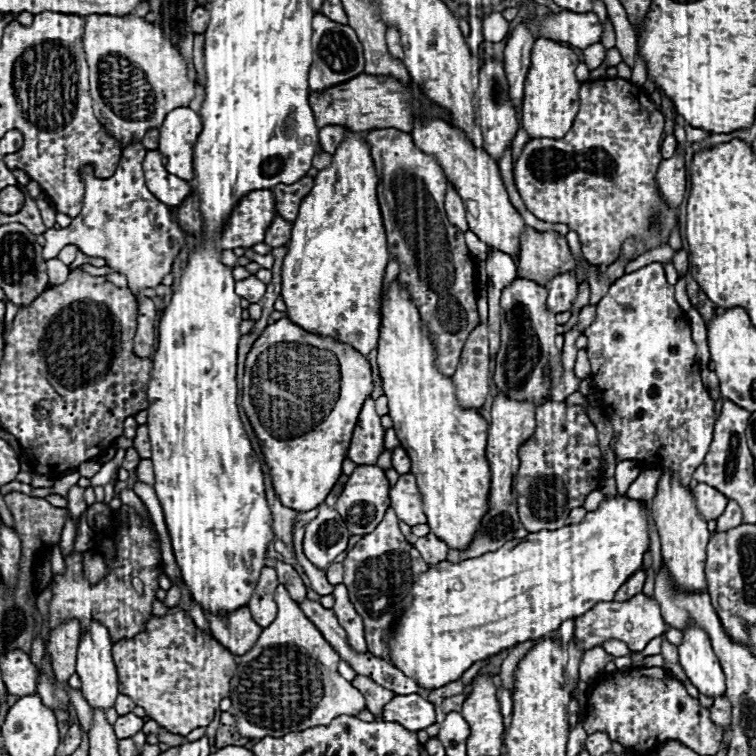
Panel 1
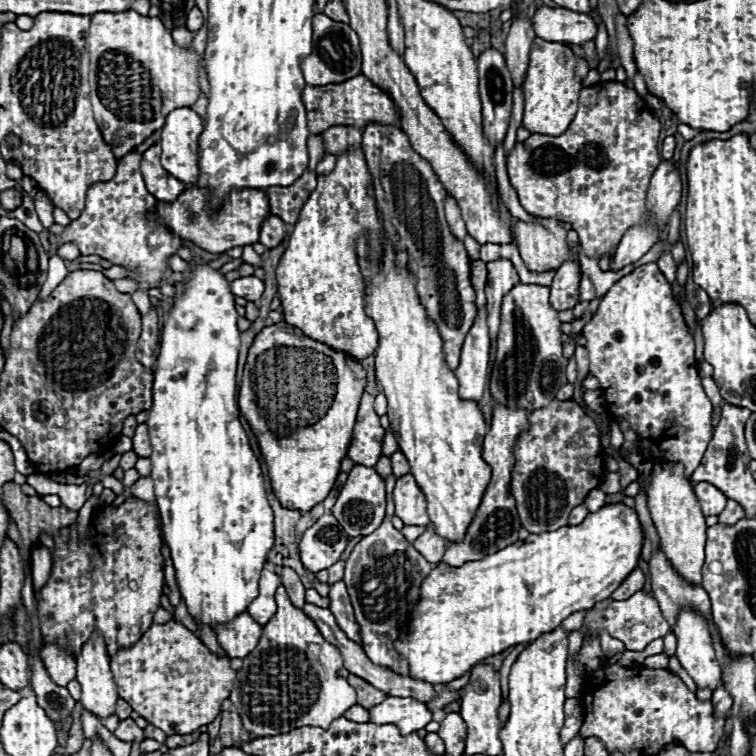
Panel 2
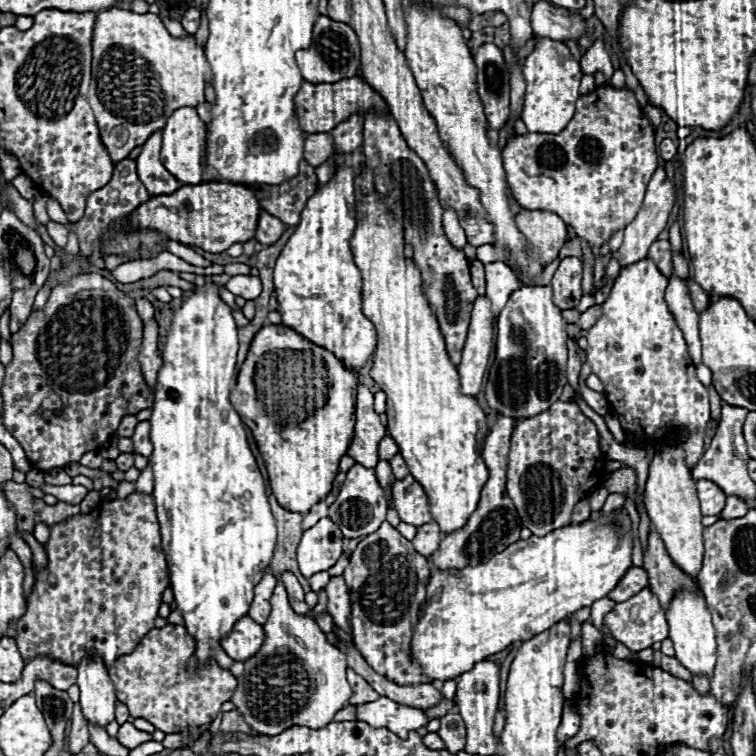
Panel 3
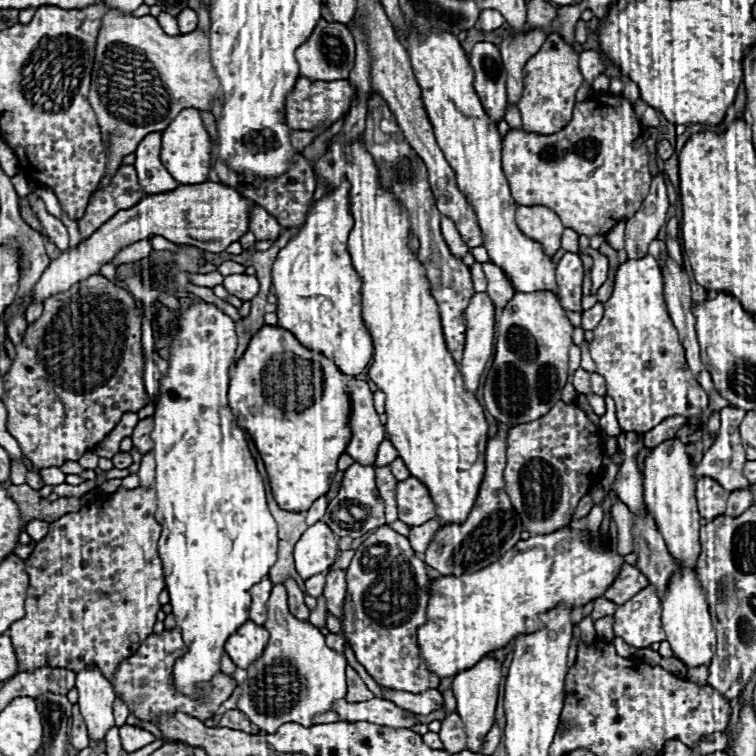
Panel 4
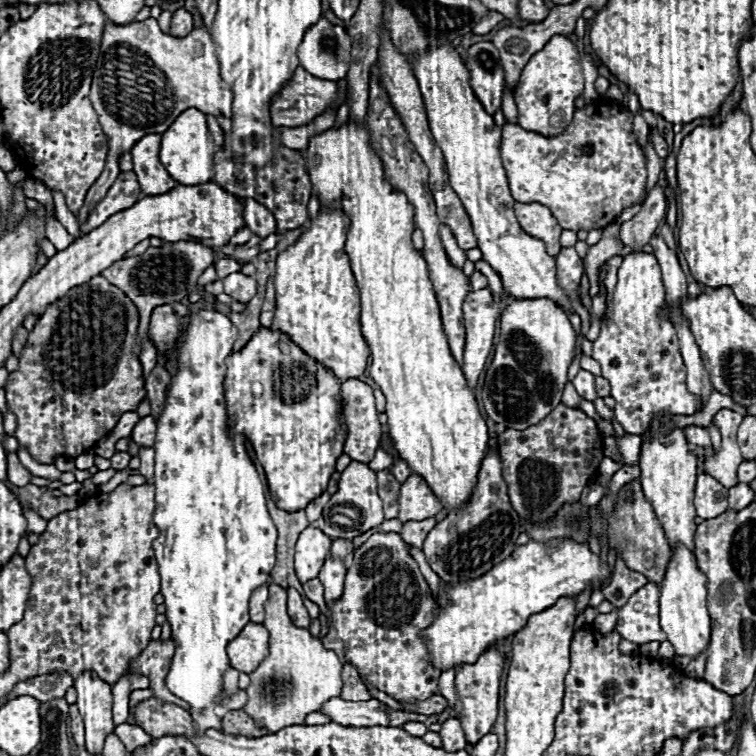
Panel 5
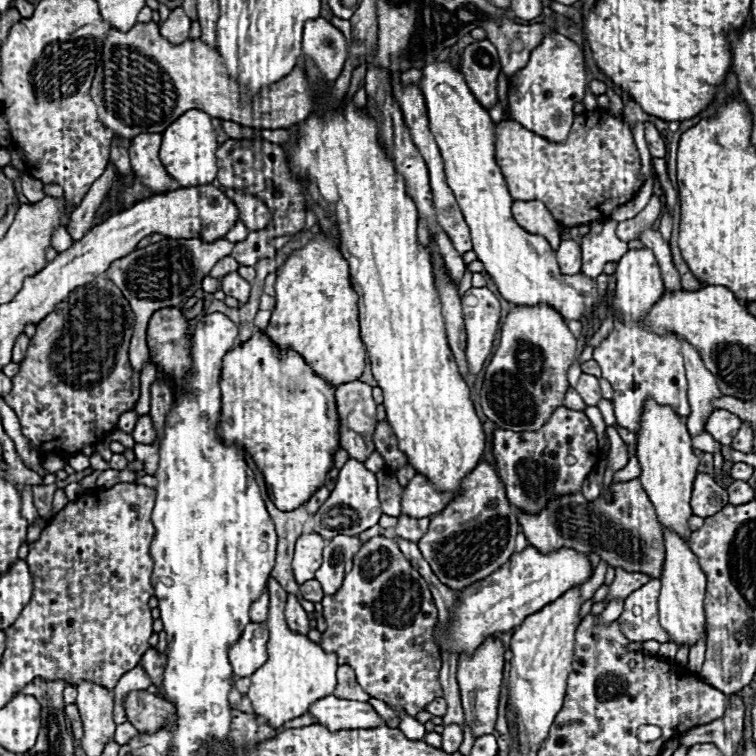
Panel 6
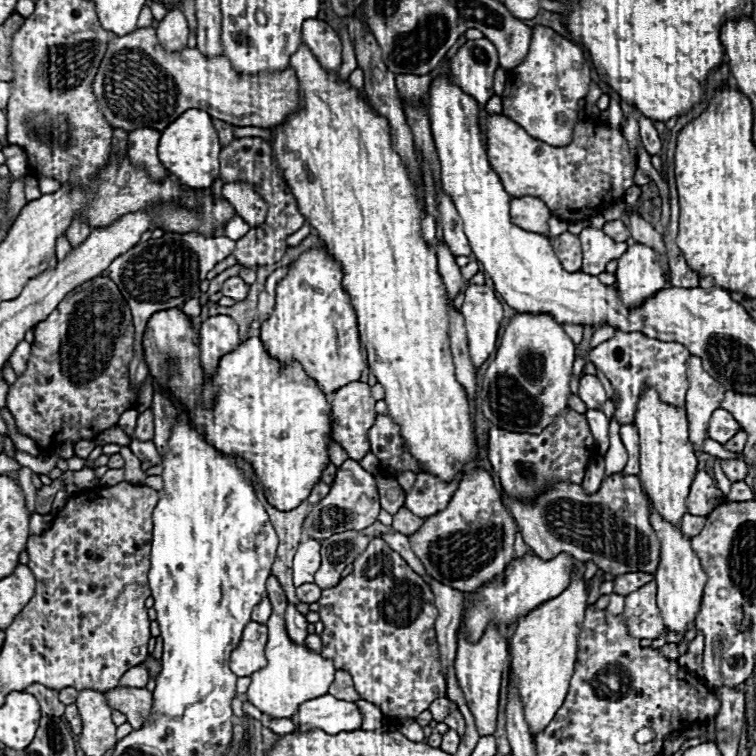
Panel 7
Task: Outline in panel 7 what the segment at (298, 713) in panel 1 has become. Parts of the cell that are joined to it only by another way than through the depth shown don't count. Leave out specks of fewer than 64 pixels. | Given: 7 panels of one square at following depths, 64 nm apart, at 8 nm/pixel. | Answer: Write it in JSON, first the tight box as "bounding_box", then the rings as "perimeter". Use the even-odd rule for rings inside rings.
{"bounding_box":[246,576,336,718],"perimeter":[[[274,576],[268,578],[266,588],[268,588],[268,598],[272,602],[272,616],[266,622],[268,626],[268,642],[266,642],[268,666],[254,672],[252,684],[246,696],[260,712],[270,714],[272,718],[290,718],[296,712],[298,704],[302,704],[302,700],[312,700],[314,696],[328,694],[328,688],[334,682],[336,668],[332,666],[332,660],[322,658],[318,652],[308,650],[304,644],[302,646],[292,644],[284,628],[284,610],[288,606],[284,590]]]}

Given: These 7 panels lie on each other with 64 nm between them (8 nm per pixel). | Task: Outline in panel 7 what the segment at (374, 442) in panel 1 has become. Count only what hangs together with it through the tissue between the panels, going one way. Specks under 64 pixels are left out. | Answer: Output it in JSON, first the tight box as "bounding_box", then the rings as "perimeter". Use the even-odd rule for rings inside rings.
{"bounding_box":[330,382,376,460],"perimeter":[[[354,382],[348,384],[346,388],[340,388],[338,392],[334,392],[330,396],[332,400],[332,416],[330,416],[330,438],[334,442],[338,442],[352,460],[362,460],[368,452],[370,452],[370,444],[368,444],[368,436],[366,432],[370,430],[370,426],[374,424],[374,404],[376,400],[370,394],[370,386],[364,382]]]}

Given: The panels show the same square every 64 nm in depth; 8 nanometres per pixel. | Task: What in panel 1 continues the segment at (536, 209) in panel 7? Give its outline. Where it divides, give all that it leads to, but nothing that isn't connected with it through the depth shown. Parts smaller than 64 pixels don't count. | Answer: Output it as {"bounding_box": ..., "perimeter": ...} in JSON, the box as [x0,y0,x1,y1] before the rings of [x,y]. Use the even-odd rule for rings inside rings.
{"bounding_box":[518,228,576,286],"perimeter":[[[534,228],[524,230],[520,236],[520,266],[518,272],[528,280],[546,286],[546,280],[558,272],[574,270],[576,262],[566,244],[564,234],[556,230],[538,232]]]}

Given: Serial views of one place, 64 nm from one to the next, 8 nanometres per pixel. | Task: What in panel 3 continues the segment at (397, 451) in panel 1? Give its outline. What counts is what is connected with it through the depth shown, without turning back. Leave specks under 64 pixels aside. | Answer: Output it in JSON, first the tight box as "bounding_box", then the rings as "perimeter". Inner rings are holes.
{"bounding_box":[390,456,410,480],"perimeter":[[[394,456],[392,460],[390,460],[390,466],[392,466],[392,474],[396,476],[396,480],[402,480],[402,478],[406,478],[410,472],[408,472],[408,468],[406,468],[406,462],[402,460],[402,456]]]}

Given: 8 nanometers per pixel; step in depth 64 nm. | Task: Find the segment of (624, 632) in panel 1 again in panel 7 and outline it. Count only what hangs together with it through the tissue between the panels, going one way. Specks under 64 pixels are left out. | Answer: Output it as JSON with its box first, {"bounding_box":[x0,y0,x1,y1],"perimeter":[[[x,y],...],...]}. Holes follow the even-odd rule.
{"bounding_box":[622,580,685,644],"perimeter":[[[654,580],[626,596],[626,608],[622,614],[626,620],[628,632],[640,640],[644,640],[644,638],[654,640],[658,636],[663,636],[667,643],[680,644],[685,640],[683,634],[665,632],[660,610],[656,606],[656,582]]]}

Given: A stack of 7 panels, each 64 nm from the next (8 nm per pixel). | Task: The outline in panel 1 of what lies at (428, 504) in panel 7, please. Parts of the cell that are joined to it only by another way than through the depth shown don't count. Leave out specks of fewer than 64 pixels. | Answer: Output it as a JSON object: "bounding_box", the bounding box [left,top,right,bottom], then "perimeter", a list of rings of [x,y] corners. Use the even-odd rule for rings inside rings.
{"bounding_box":[390,474,426,526],"perimeter":[[[412,474],[398,478],[394,488],[390,490],[390,502],[396,510],[396,516],[404,520],[408,526],[426,524],[426,514],[422,512],[422,496]]]}

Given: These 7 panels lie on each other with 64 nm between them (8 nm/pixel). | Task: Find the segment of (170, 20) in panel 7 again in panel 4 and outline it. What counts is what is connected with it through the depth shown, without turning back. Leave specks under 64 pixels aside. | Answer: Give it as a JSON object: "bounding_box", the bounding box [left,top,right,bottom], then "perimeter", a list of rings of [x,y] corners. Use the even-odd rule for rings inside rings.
{"bounding_box":[176,8,198,34],"perimeter":[[[184,8],[184,10],[182,10],[178,16],[176,16],[176,20],[178,20],[180,34],[192,32],[192,30],[196,28],[196,22],[198,22],[198,18],[196,18],[196,12],[194,12],[194,10],[190,10],[190,8]]]}

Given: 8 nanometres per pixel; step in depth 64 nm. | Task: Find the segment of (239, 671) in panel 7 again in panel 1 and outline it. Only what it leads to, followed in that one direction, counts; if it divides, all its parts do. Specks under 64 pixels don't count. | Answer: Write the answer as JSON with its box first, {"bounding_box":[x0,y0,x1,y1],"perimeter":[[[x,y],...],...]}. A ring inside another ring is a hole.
{"bounding_box":[206,608,262,656],"perimeter":[[[238,608],[230,616],[210,616],[206,614],[212,636],[228,648],[234,656],[244,656],[256,644],[262,628],[252,620],[248,608]]]}

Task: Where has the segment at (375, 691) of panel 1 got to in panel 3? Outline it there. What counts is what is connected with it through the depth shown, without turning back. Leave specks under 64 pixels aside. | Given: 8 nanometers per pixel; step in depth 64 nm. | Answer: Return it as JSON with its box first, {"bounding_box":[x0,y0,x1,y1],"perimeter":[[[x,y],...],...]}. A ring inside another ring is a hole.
{"bounding_box":[346,668,378,704],"perimeter":[[[348,668],[346,674],[348,674],[348,682],[352,686],[350,704],[366,704],[370,700],[378,700],[378,692],[374,692],[372,686],[362,676],[358,676],[352,668]]]}

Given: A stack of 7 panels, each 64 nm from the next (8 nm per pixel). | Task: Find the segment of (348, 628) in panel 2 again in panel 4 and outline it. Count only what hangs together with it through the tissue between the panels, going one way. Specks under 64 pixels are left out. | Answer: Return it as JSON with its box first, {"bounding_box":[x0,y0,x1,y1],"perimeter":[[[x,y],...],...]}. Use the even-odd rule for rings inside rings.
{"bounding_box":[324,570,346,618],"perimeter":[[[328,570],[328,574],[326,574],[326,588],[324,588],[326,606],[338,618],[342,614],[342,604],[344,604],[344,594],[346,594],[344,574],[346,574],[344,570]]]}

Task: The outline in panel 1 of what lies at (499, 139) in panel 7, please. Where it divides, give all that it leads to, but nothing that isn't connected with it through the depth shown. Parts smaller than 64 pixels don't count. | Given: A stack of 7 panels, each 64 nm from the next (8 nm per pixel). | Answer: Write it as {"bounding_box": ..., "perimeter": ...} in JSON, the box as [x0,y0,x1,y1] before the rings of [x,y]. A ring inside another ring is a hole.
{"bounding_box":[514,78,676,264],"perimeter":[[[610,78],[610,80],[594,80],[594,82],[582,82],[580,86],[580,112],[576,114],[576,120],[570,128],[570,132],[564,136],[564,138],[532,138],[520,152],[518,160],[514,162],[514,184],[520,192],[520,198],[524,200],[528,212],[532,212],[538,220],[544,220],[544,222],[552,222],[552,224],[568,224],[570,230],[574,230],[578,236],[580,236],[580,244],[582,244],[582,254],[584,258],[590,262],[590,264],[612,264],[618,256],[620,256],[620,248],[622,248],[622,242],[626,238],[642,238],[650,248],[656,248],[664,242],[668,242],[668,236],[670,236],[670,230],[674,228],[676,224],[676,210],[668,210],[666,202],[658,196],[658,190],[656,190],[656,182],[654,182],[654,176],[656,176],[656,170],[658,170],[658,164],[662,162],[662,156],[660,156],[660,138],[662,138],[662,128],[664,128],[664,116],[660,114],[660,110],[656,108],[656,104],[646,96],[646,92],[638,86],[634,86],[632,82],[628,80],[622,80],[622,78]]]}

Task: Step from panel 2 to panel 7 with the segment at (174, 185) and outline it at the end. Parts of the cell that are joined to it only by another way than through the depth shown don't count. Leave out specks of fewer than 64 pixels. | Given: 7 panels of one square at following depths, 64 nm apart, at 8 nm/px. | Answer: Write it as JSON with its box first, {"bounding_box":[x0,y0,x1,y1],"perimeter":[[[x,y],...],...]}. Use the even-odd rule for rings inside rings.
{"bounding_box":[128,128,168,180],"perimeter":[[[138,128],[128,132],[128,156],[136,166],[146,168],[154,180],[164,180],[168,172],[158,160],[158,140],[160,132],[154,128]]]}

